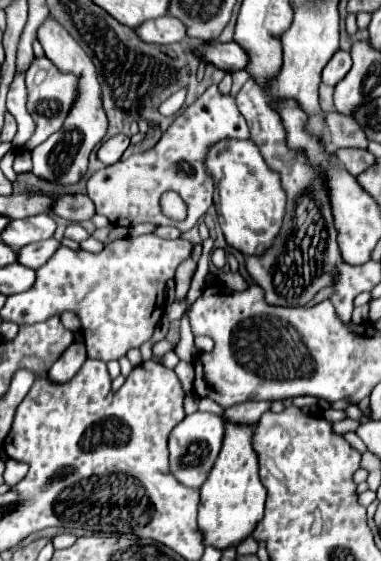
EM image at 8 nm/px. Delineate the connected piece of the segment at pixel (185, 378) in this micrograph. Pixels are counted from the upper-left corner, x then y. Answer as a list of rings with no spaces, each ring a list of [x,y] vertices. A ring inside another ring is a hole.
[[[180,361],[180,363],[176,365],[174,373],[178,375],[178,379],[180,379],[180,383],[182,383],[184,393],[190,393],[190,391],[192,391],[192,379],[194,379],[194,369],[192,369],[192,365],[190,365],[190,363]]]

